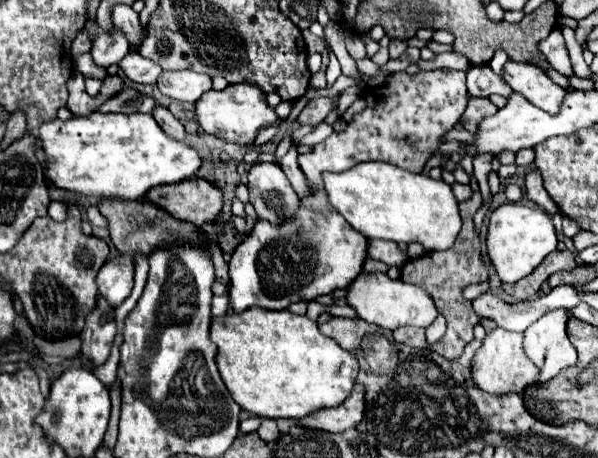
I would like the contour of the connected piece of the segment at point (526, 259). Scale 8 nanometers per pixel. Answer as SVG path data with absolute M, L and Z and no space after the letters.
M512 202L502 204L490 214L486 246L488 246L488 256L496 266L500 280L518 282L524 276L528 276L552 250L556 250L558 238L556 238L552 214L522 204L512 204Z

